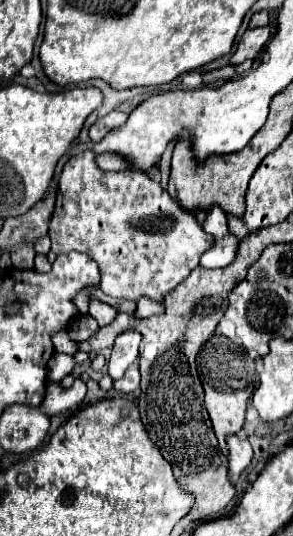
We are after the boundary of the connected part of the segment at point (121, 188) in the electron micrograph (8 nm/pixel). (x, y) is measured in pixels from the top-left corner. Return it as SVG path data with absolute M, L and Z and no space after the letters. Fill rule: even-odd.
M83 151L75 157L71 157L63 171L61 171L61 179L59 179L59 189L57 189L57 205L55 205L55 213L49 221L49 239L51 239L51 251L55 255L63 255L63 253L71 253L71 251L79 251L79 253L87 253L91 259L97 261L99 271L101 271L101 291L105 295L117 297L117 299L129 299L129 301L137 301L139 297L149 297L157 303L163 301L163 297L173 291L183 279L187 279L187 275L199 265L199 257L211 247L211 237L201 229L201 225L197 225L195 215L185 211L175 199L171 199L171 195L167 191L161 189L161 185L153 179L149 179L145 173L139 171L117 171L117 173L109 173L109 171L101 171L95 165L95 153L93 151Z

